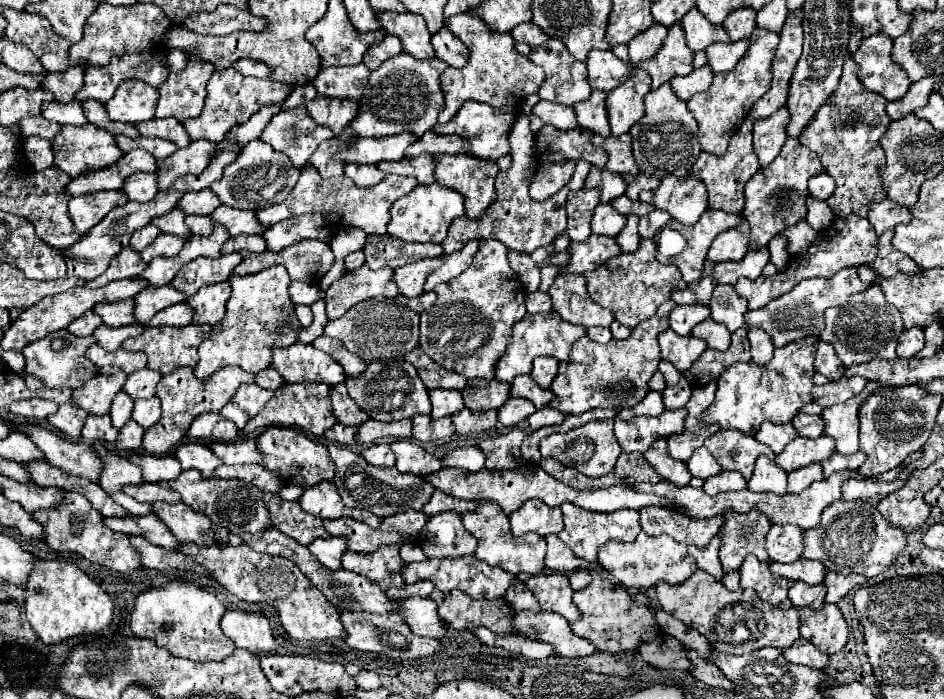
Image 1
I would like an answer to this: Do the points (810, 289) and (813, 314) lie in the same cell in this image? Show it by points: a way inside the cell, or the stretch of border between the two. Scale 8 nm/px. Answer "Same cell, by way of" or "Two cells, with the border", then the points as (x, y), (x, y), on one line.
Same cell, by way of (801, 309)

